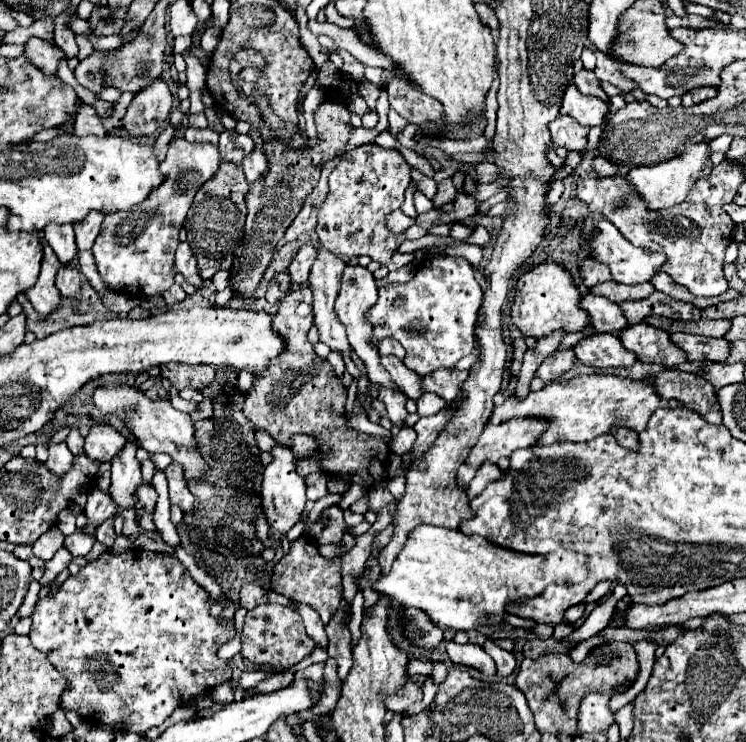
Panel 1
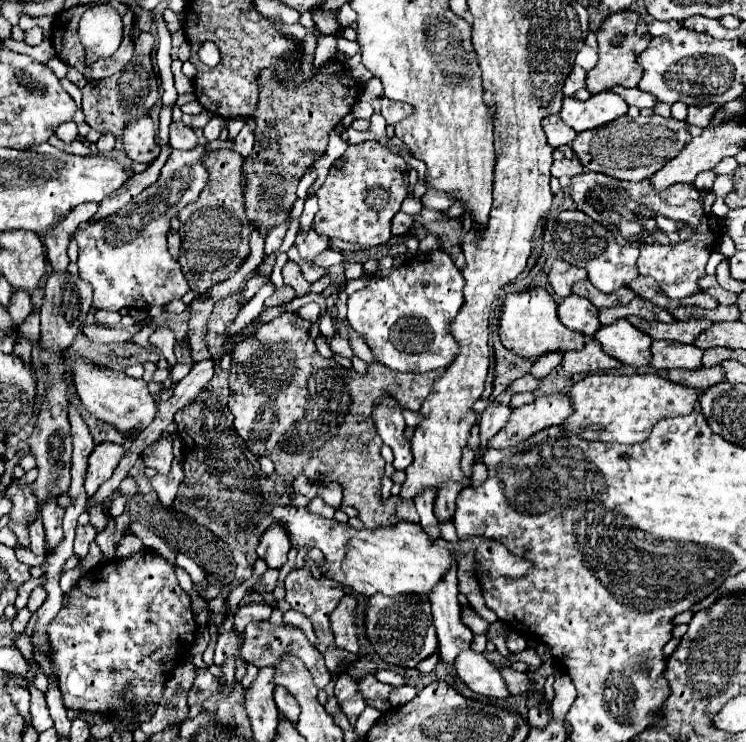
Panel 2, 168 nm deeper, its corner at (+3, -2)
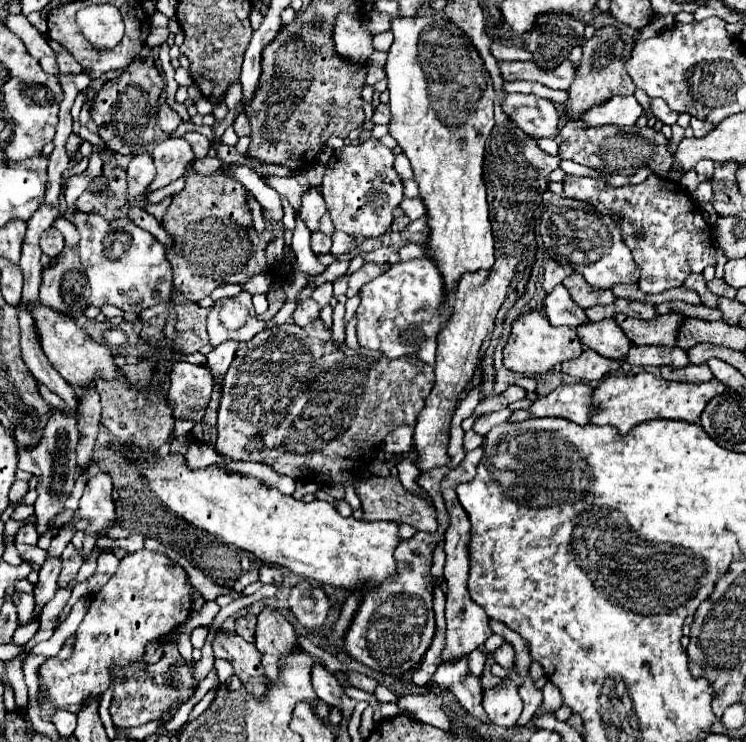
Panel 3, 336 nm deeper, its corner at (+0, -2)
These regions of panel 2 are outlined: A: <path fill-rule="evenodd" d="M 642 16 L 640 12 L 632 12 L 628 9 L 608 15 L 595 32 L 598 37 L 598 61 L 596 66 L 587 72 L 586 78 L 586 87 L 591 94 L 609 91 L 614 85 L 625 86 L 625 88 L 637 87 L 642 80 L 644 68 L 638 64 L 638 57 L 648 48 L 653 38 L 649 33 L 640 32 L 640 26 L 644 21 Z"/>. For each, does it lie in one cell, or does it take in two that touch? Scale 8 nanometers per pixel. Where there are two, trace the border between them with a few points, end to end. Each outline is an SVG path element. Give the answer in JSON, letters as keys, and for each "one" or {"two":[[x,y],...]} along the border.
{"A":"one"}

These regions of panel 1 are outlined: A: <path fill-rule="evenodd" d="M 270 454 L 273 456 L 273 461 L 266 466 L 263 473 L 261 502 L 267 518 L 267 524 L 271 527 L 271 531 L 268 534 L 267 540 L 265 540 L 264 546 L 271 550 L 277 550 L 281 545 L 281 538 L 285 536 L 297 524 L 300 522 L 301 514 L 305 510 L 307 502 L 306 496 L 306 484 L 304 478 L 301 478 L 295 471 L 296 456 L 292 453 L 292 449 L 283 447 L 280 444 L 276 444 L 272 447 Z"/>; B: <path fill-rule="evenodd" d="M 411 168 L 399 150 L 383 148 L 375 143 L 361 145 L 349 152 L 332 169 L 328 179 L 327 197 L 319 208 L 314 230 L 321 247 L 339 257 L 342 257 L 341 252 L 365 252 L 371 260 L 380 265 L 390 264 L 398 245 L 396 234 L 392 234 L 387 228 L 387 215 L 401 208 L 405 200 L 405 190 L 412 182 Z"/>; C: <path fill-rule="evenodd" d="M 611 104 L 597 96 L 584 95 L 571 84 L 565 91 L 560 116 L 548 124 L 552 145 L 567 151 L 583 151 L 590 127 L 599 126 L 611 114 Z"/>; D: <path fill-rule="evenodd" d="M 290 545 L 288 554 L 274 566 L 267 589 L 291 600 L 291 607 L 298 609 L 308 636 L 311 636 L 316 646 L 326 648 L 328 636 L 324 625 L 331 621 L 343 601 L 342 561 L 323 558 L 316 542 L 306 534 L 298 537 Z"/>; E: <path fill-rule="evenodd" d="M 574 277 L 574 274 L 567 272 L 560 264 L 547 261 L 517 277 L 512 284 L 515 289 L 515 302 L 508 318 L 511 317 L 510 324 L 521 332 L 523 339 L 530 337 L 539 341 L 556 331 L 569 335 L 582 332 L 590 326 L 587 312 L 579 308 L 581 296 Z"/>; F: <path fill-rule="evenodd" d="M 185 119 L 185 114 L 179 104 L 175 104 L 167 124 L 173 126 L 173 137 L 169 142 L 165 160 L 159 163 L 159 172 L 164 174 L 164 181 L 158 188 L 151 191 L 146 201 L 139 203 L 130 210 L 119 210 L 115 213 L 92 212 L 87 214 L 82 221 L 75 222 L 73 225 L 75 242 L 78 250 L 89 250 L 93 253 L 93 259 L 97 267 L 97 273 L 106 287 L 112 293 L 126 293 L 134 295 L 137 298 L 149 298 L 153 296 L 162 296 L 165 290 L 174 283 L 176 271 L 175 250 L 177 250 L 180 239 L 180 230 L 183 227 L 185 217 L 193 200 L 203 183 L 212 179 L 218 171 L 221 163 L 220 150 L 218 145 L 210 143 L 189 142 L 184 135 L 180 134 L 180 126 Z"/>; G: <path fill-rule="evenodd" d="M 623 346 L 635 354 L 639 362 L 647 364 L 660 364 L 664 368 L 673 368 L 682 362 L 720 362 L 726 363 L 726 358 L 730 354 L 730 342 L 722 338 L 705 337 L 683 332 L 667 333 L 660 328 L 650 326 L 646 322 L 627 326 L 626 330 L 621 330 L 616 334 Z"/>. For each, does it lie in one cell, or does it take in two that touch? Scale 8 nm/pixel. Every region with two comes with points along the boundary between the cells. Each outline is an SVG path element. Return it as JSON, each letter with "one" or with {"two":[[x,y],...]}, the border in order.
{"A":"one","B":"one","C":{"two":[[560,115],[570,115],[583,125],[589,127]]},"D":{"two":[[292,603],[309,605],[316,612],[323,625]]},"E":"one","F":{"two":[[105,215],[100,231],[94,238],[91,248]]},"G":{"two":[[670,334],[669,338],[685,354],[687,360]]}}

